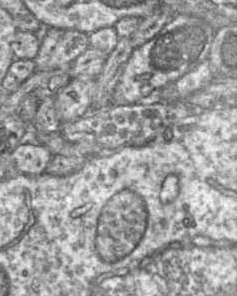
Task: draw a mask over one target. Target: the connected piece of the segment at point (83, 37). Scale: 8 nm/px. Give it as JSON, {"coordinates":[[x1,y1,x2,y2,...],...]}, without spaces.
{"coordinates":[[45,28,41,33,38,54,34,58,36,70,68,68,89,47,89,37,86,33,74,29]]}

